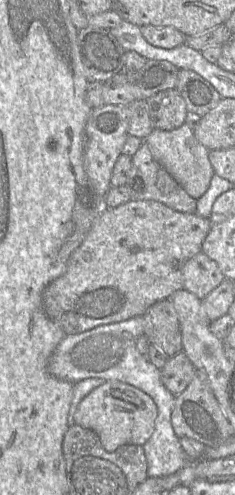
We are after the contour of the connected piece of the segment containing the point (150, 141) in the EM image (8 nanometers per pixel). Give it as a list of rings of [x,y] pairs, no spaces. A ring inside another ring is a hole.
[[[189,116],[189,120],[174,130],[154,129],[143,142],[147,144],[152,157],[174,180],[194,199],[200,198],[208,189],[213,167],[209,161],[209,151],[195,137],[193,126],[197,118]]]

